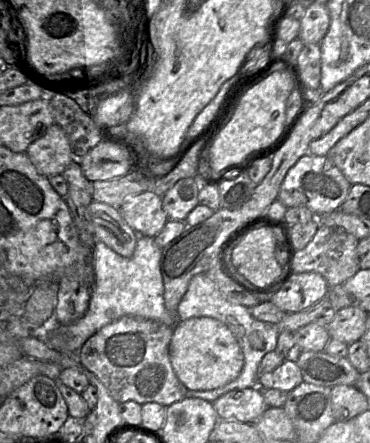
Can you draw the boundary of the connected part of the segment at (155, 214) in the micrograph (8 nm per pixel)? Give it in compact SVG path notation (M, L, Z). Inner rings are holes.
M152 191L127 196L119 210L126 223L138 235L155 237L168 221L162 197Z

